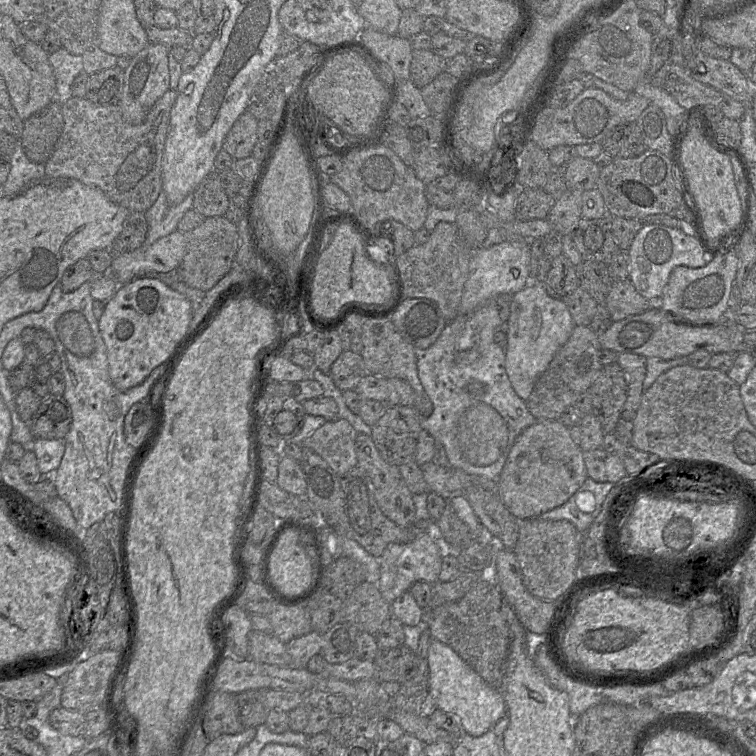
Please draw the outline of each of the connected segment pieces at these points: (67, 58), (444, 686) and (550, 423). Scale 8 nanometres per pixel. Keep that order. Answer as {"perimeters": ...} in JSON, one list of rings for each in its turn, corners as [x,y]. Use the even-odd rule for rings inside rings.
{"perimeters":[[[[60,47],[57,51],[49,54],[48,60],[56,80],[54,102],[63,104],[72,97],[72,82],[83,71],[82,56],[72,54]]],[[[431,639],[427,651],[429,668],[429,695],[438,709],[454,714],[459,719],[463,734],[479,737],[492,729],[506,715],[506,704],[500,690],[488,686],[484,680],[448,645]]],[[[537,420],[515,439],[497,481],[497,494],[517,519],[531,519],[565,503],[588,477],[583,451],[572,440],[569,428],[557,420]]]]}

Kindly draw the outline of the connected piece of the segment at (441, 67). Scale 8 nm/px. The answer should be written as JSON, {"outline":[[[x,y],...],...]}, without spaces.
{"outline":[[[432,49],[413,50],[410,79],[419,89],[422,89],[439,74],[446,71],[447,61]]]}

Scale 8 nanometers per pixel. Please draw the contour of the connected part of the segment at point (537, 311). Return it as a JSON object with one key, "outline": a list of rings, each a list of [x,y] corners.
{"outline":[[[530,282],[510,297],[510,314],[505,326],[507,332],[506,373],[518,397],[526,401],[538,378],[569,339],[575,323],[567,305],[547,294],[544,282]]]}

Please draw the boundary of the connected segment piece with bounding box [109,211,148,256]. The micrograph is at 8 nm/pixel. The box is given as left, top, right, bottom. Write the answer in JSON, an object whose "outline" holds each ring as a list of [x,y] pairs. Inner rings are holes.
{"outline":[[[130,212],[123,222],[121,233],[109,250],[114,256],[134,251],[143,245],[147,232],[145,212]]]}

